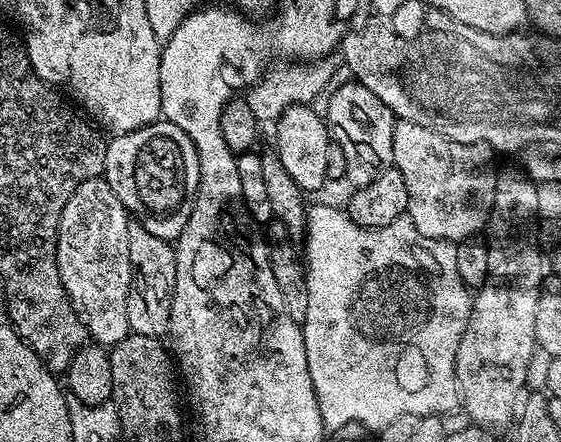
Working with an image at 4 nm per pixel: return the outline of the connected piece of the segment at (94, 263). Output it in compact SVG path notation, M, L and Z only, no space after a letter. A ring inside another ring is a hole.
M105 177L84 180L76 192L64 204L64 212L58 225L58 267L60 280L68 292L70 302L78 313L78 318L86 326L87 335L97 345L113 348L131 333L128 324L128 296L130 295L130 257L128 256L128 228L132 221L124 204L112 192Z

